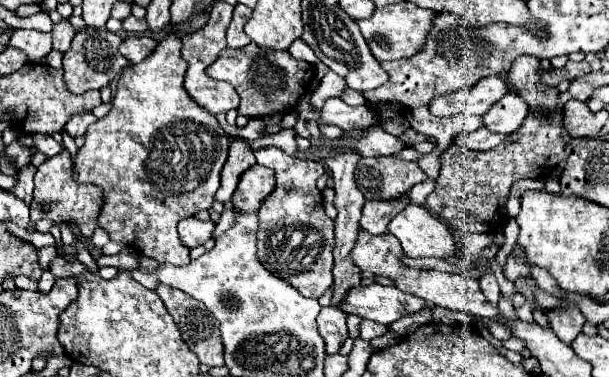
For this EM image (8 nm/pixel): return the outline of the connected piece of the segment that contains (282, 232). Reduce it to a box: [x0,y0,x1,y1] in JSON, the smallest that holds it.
[255,148,333,300]

